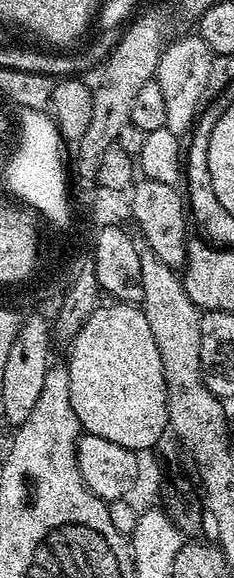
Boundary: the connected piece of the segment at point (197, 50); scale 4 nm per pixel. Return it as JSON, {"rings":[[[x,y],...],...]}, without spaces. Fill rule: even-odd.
{"rings":[[[198,35],[179,37],[172,45],[170,42],[164,48],[153,79],[161,87],[165,98],[166,129],[173,131],[175,137],[186,138],[186,133],[191,128],[196,128],[201,106],[208,96],[206,93],[207,84],[211,81],[211,64],[216,64],[216,61],[217,58],[211,52],[209,43],[205,43],[205,39],[201,39]]]}

